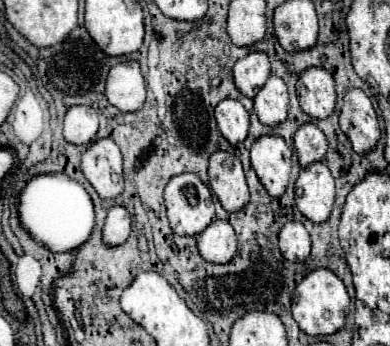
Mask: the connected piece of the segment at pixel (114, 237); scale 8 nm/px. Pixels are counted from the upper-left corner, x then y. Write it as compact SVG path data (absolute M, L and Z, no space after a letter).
M121 205L111 207L107 213L107 219L105 219L105 227L103 227L103 243L107 247L123 245L127 241L129 233L131 233L131 217L129 217L127 209Z

